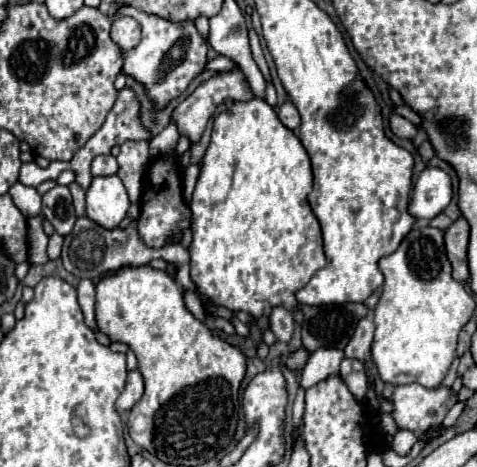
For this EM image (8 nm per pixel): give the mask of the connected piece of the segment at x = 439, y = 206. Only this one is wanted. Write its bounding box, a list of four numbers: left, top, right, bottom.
[408,168,452,220]

